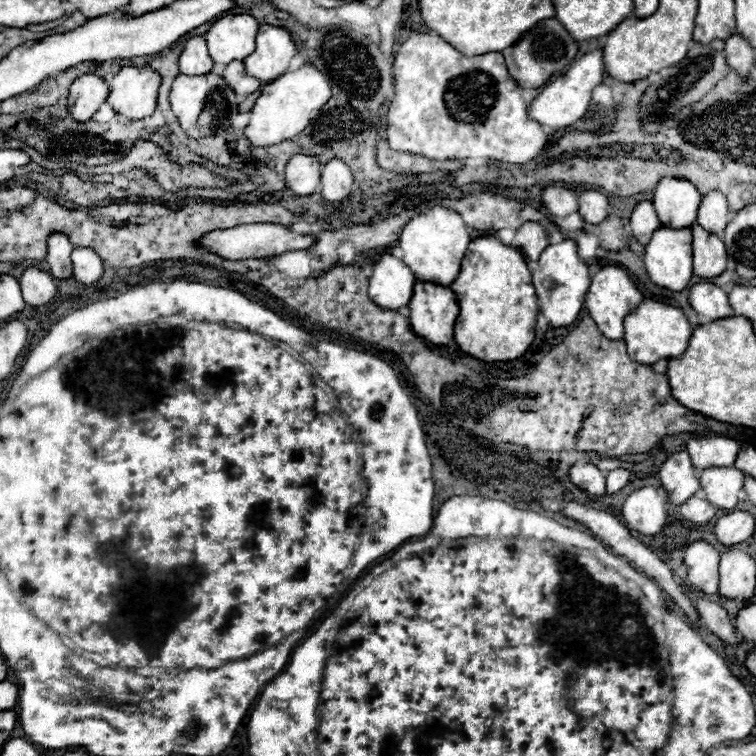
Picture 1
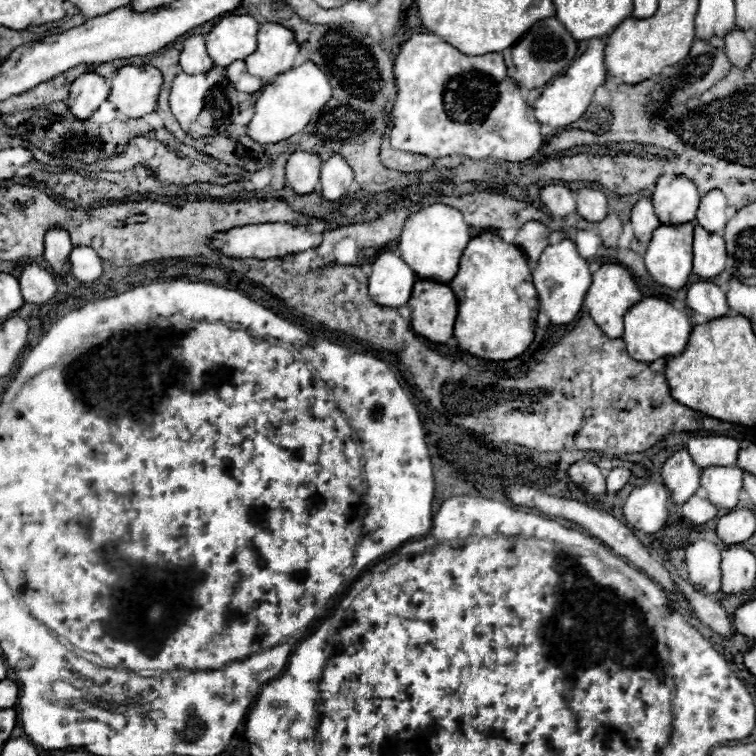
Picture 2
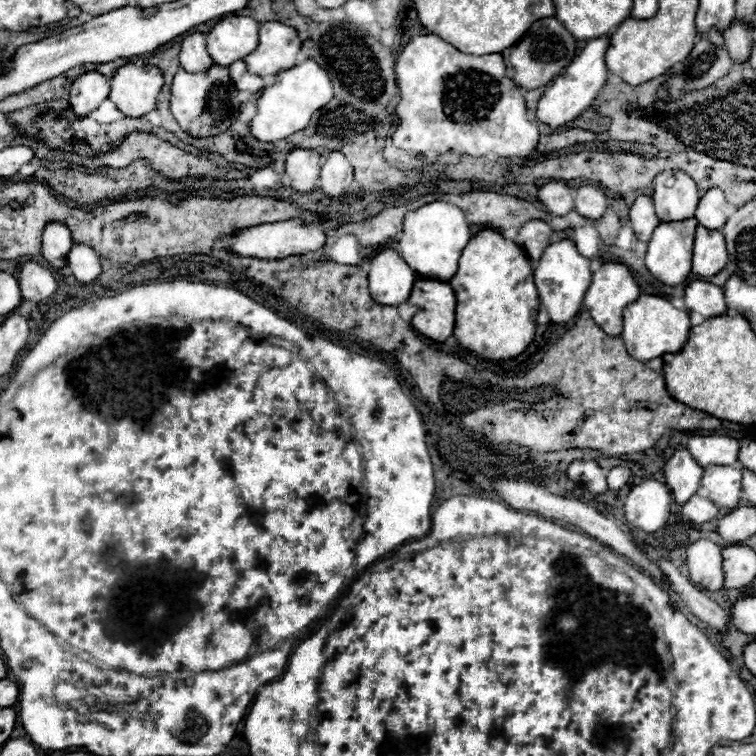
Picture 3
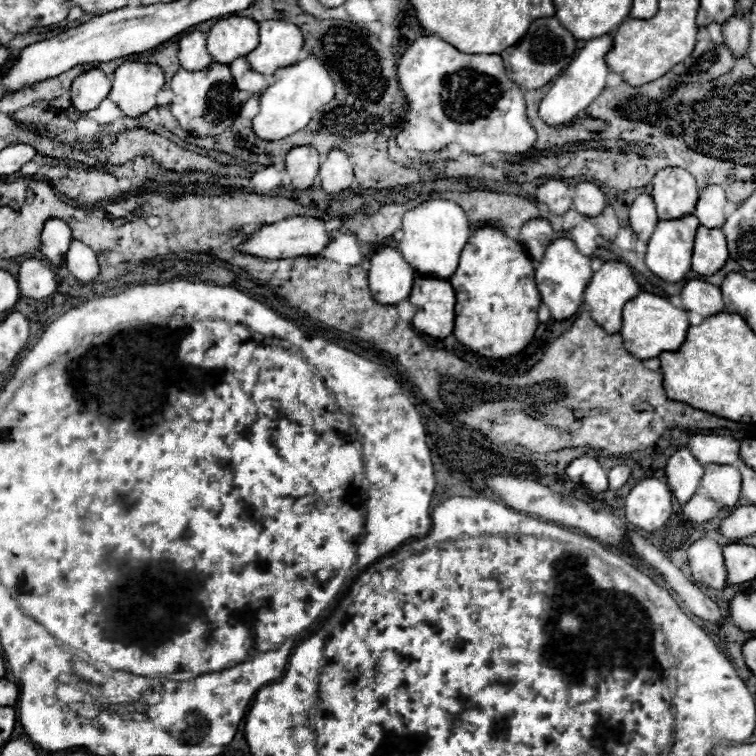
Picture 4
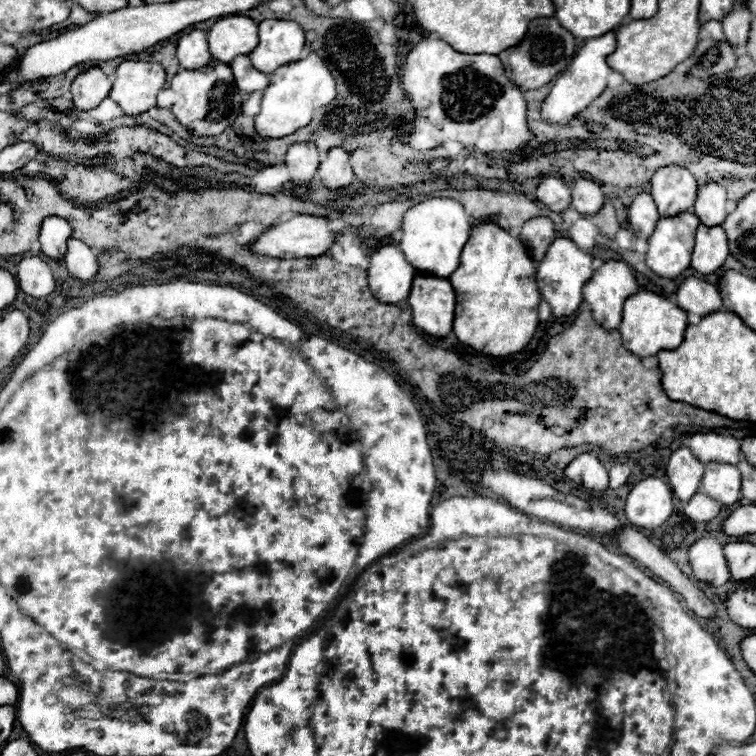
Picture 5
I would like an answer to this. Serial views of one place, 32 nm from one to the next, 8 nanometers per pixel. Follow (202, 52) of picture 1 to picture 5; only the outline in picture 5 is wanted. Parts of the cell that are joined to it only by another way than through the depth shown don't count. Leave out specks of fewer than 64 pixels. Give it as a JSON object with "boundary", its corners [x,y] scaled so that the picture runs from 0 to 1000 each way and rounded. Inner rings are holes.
{"boundary":[[[254,40],[235,53],[233,77],[241,90],[246,93],[262,93],[272,85],[278,85],[280,74],[275,69],[275,53],[270,40]]]}

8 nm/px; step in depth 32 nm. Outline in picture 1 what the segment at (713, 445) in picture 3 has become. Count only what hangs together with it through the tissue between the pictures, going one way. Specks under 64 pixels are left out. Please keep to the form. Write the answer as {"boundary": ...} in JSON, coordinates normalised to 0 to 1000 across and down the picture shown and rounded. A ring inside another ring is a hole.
{"boundary":[[[958,577],[915,579],[907,587],[907,598],[913,598],[913,608],[921,622],[942,616],[971,616],[976,595],[976,585]]]}

